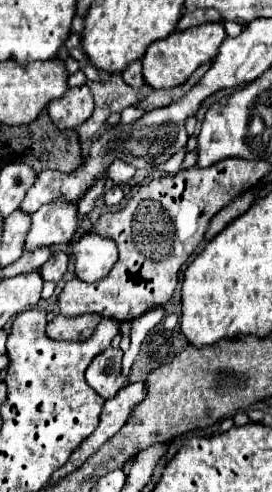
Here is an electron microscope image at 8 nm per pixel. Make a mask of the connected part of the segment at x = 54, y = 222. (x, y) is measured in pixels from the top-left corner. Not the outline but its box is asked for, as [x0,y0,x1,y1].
[25,200,77,250]

